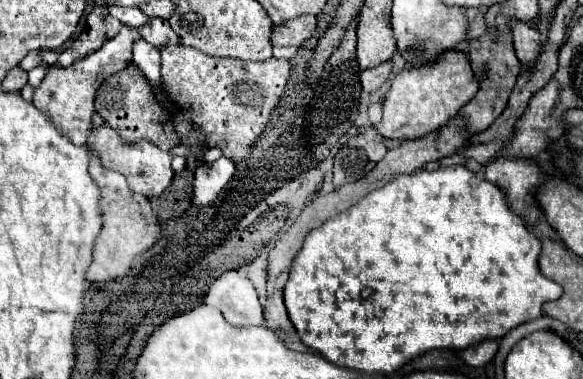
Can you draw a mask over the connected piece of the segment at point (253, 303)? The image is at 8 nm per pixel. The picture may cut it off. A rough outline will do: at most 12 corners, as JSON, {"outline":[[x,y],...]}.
{"outline":[[224,272],[206,294],[232,326],[260,326],[252,282]]}

